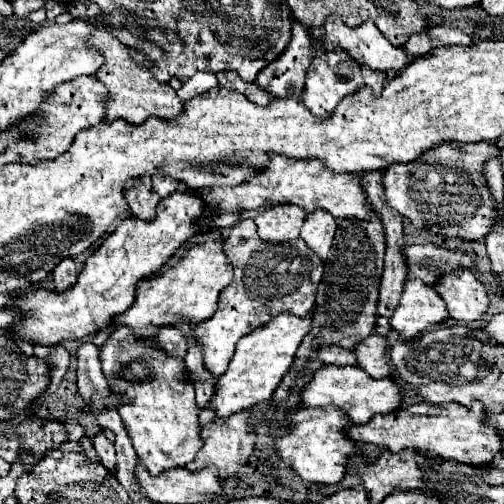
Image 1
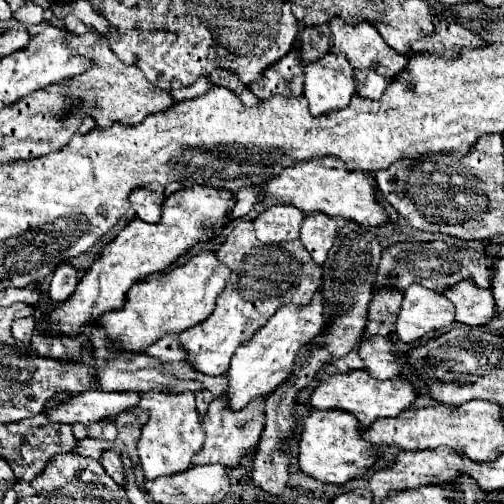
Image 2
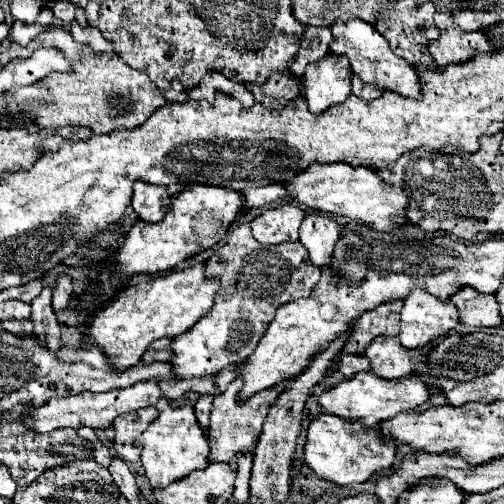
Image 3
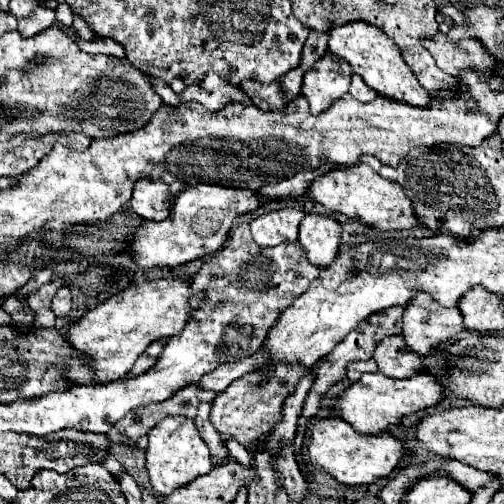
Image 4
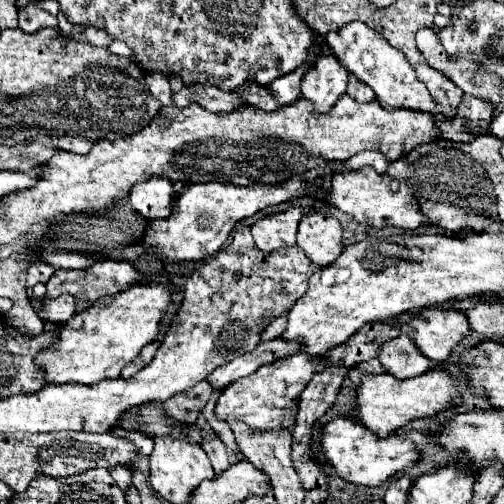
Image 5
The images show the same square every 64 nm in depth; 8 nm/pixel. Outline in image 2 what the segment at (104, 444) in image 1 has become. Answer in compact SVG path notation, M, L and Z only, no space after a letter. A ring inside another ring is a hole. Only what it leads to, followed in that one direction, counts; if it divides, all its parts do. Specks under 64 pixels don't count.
M108 450L102 454L100 462L102 462L104 470L108 472L108 476L112 476L112 480L124 488L124 464L120 460L120 454L114 450Z

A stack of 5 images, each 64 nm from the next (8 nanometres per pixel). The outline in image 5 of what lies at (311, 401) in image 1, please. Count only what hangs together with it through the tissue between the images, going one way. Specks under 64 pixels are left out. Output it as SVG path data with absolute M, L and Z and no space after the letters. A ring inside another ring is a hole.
M430 370L408 380L398 380L392 374L364 376L358 388L358 420L378 436L390 436L398 428L406 426L410 420L430 418L460 404L462 396L458 392L458 386L444 370Z

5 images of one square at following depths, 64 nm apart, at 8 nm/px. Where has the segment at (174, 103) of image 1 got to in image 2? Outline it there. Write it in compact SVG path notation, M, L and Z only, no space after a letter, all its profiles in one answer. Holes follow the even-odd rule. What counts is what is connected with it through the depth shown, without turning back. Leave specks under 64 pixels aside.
M68 34L68 46L72 46L76 56L84 56L86 60L92 60L92 68L88 68L88 72L82 72L80 76L72 76L72 80L58 82L64 88L68 88L68 104L64 104L64 110L72 110L76 102L84 112L88 112L88 116L96 120L96 128L104 130L116 122L124 126L134 126L140 124L146 116L164 112L174 104L172 96L150 84L146 76L140 72L140 68L124 64L110 50L106 38L98 38L96 34L86 34L86 36Z

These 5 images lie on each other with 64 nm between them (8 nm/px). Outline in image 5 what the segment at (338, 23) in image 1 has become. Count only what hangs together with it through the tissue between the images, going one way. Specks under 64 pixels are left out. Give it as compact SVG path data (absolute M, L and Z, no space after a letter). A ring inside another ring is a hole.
M350 22L338 32L328 32L324 36L326 44L332 48L334 56L348 68L350 74L354 74L360 82L370 86L376 94L376 100L384 104L384 108L408 108L408 110L418 110L418 112L432 112L434 110L434 100L426 92L426 86L416 78L416 72L408 64L406 56L392 48L380 32L368 28L362 22Z

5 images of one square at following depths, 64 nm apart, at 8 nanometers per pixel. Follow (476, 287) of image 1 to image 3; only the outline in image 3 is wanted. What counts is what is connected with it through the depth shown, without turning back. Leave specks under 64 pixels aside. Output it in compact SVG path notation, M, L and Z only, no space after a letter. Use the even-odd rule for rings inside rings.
M462 288L450 298L460 312L460 322L472 328L502 326L502 316L494 294L482 294L474 288Z

